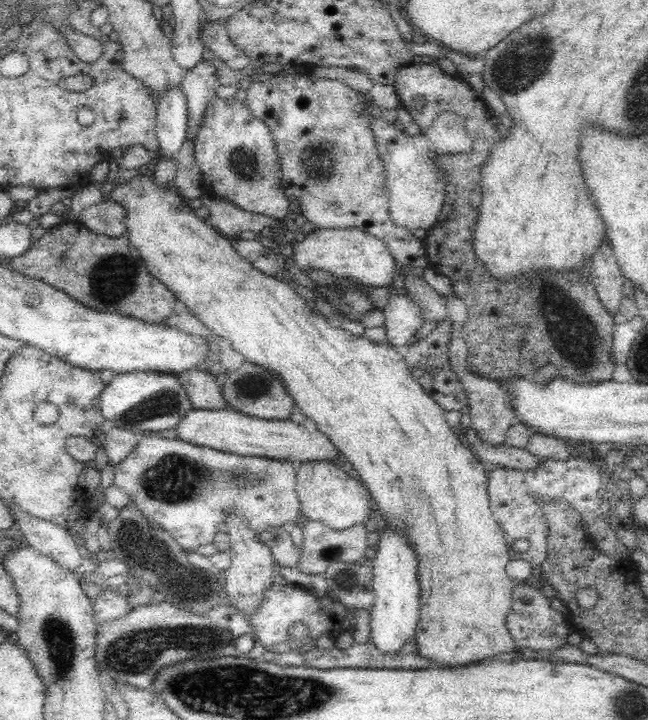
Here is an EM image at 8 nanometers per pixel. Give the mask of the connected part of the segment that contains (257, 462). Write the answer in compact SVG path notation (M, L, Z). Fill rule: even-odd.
M151 435L140 436L135 450L120 465L112 467L110 476L113 478L113 486L118 486L128 494L148 519L162 526L183 550L192 550L212 543L217 535L217 528L227 518L226 514L244 519L250 529L258 533L281 528L286 524L301 523L303 515L296 490L296 468L297 464L288 460L219 452L178 438Z

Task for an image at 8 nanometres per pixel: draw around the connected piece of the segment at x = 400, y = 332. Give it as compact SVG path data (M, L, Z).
M405 288L388 292L387 304L383 308L386 341L401 351L407 350L416 342L414 334L422 326L421 308L410 298Z

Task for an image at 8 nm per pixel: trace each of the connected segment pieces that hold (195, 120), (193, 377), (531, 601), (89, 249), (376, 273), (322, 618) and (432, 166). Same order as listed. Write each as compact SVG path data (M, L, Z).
M200 60L183 74L181 89L187 102L186 138L196 140L198 130L204 122L204 112L208 102L216 95L216 88L220 86L214 65L211 60Z
M199 368L181 372L178 378L180 384L186 389L192 408L203 410L228 408L228 403L222 397L222 386L216 376Z
M524 582L518 586L513 585L512 606L506 616L506 626L519 648L523 648L530 655L534 652L540 652L540 650L552 652L556 648L562 648L567 642L569 634L566 613L556 611L550 603L551 599L540 592L540 589L532 583Z
M79 220L61 222L36 241L34 240L26 252L5 260L12 270L30 278L40 279L42 282L64 291L78 302L88 298L90 302L86 300L86 306L92 310L98 310L98 312L124 310L124 312L120 312L122 316L129 316L149 323L160 323L172 314L172 306L177 300L169 288L166 288L157 278L148 273L139 252L130 242L128 233L123 232L119 237L109 237L90 230Z
M315 228L294 247L292 257L301 270L322 270L368 287L390 285L398 269L388 247L376 236L357 228Z
M273 582L272 586L264 592L264 600L260 602L260 606L252 614L246 614L245 618L255 628L255 634L266 651L270 650L274 644L291 645L290 642L286 642L286 638L295 623L301 622L306 625L310 638L314 639L320 638L322 634L329 634L334 640L340 634L352 632L355 628L354 615L350 613L350 609L334 598L330 592L318 598L298 586L280 585Z
M444 111L434 117L433 123L424 132L414 136L406 134L400 127L383 120L381 117L372 118L369 123L379 157L384 163L386 187L389 191L390 218L396 226L407 228L407 230L412 230L419 235L425 235L429 229L438 224L440 210L448 200L446 177L439 171L433 158L439 154L466 153L474 148L473 141L467 135L469 127L467 119Z

